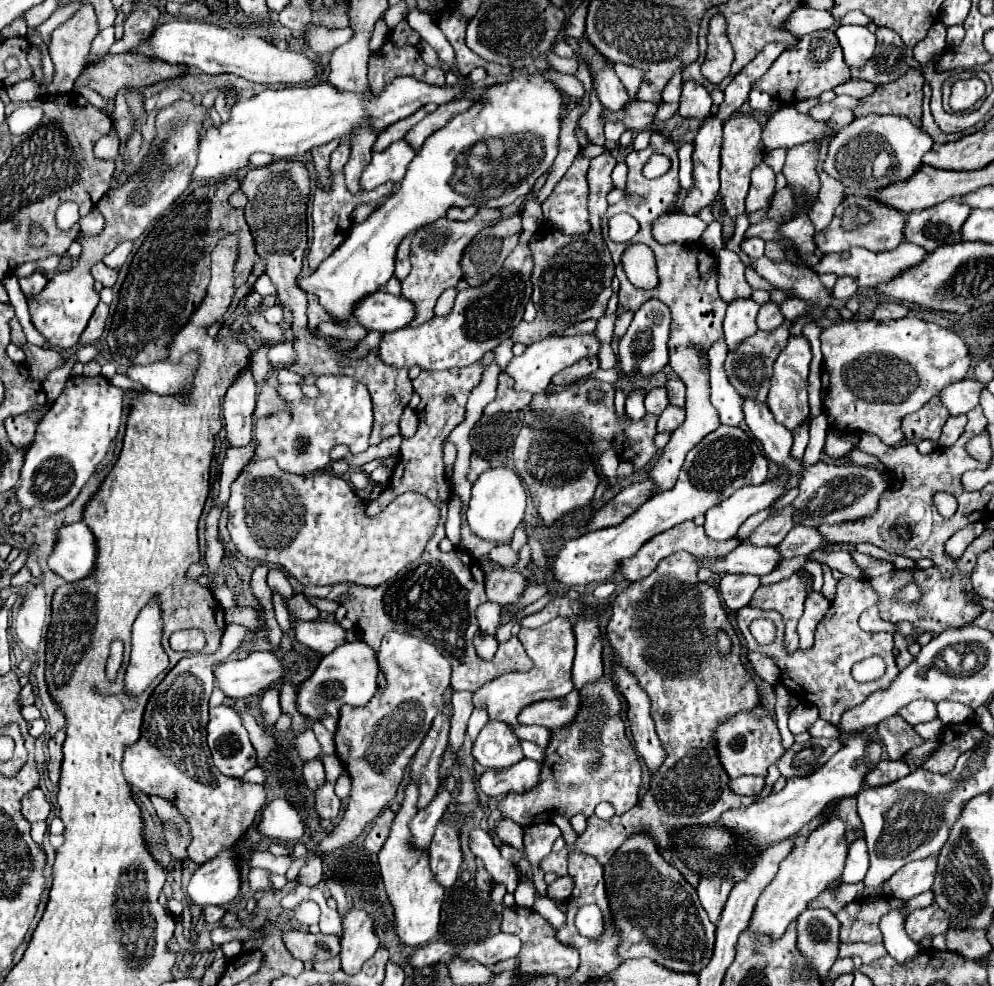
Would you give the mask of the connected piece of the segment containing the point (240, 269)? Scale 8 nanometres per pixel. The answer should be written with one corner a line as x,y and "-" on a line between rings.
228,176
218,184
196,186
172,212
168,210
158,218
154,228
146,234
144,244
132,258
108,332
108,346
118,364
130,368
168,358
168,344
174,334
190,322
190,314
194,314
198,304
206,298
206,288
210,284
210,252
226,234
238,236
238,260
234,266
236,294
228,316
254,288
258,276
264,274
266,262
254,252
254,238
244,220
244,212
232,210
228,204
228,196
236,188
236,176

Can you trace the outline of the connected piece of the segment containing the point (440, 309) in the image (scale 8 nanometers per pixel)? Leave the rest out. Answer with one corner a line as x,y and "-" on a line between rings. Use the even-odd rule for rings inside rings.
449,288
438,298
438,304
436,304
436,308
434,308
436,316
448,316
448,314
450,314
457,293
455,288

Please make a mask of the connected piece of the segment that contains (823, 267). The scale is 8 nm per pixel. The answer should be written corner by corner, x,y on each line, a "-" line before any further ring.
902,242
898,248
894,250
886,250
886,252
870,252
866,248
850,248
848,258
844,256
834,256
834,254
826,254
820,264
814,266
814,270
818,274
836,274
836,276
852,276
856,278
860,288
870,288
876,284
884,284
886,280
894,280
894,276
900,276
902,272
906,272
906,268
914,268
914,264
922,264
922,260
926,260
928,250
924,250
918,244
910,244
910,242

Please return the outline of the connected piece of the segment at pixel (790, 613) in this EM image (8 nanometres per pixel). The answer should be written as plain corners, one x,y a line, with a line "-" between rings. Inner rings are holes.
798,574
790,576
788,580
770,584
770,586
760,586
752,600
750,606
762,608
762,610
776,610
782,614
786,630
784,630
784,648
786,652
796,652
798,648
798,632
796,624
802,616
802,606
804,606
804,584
798,578

